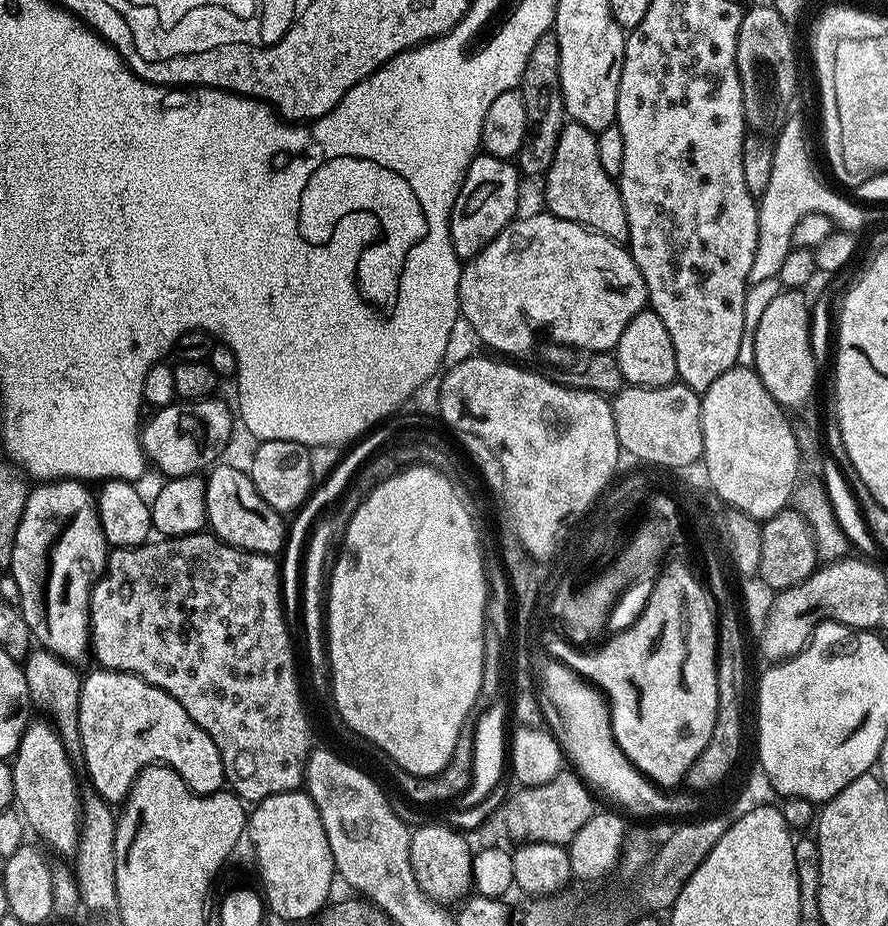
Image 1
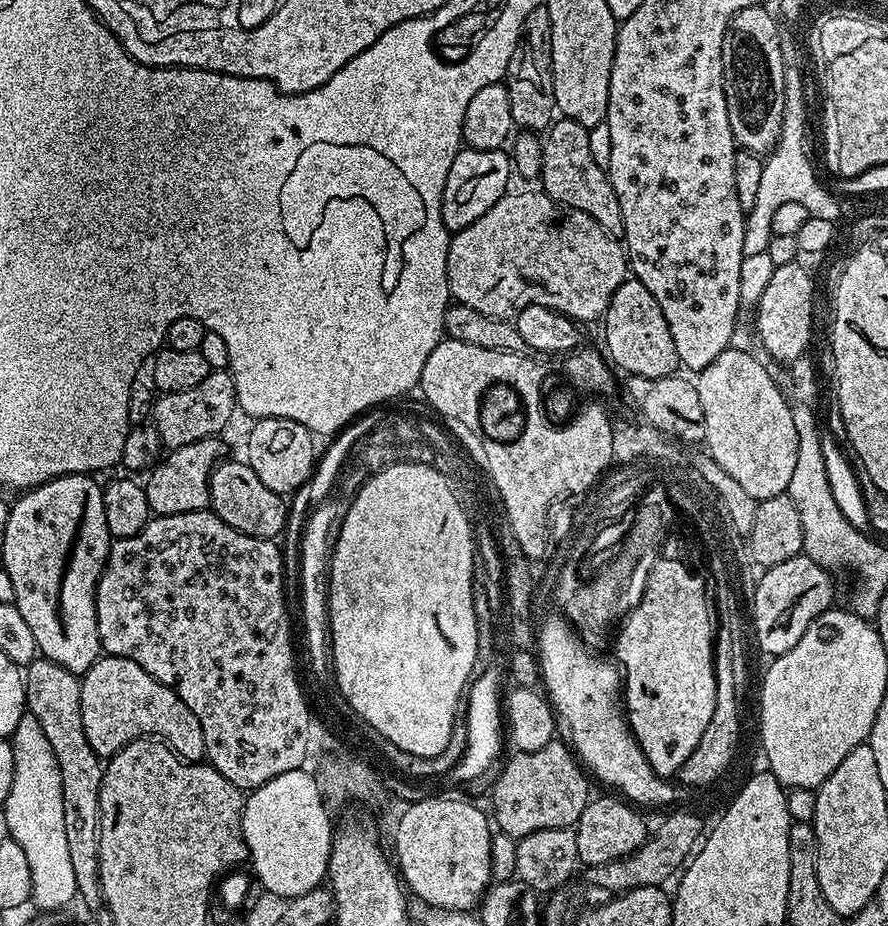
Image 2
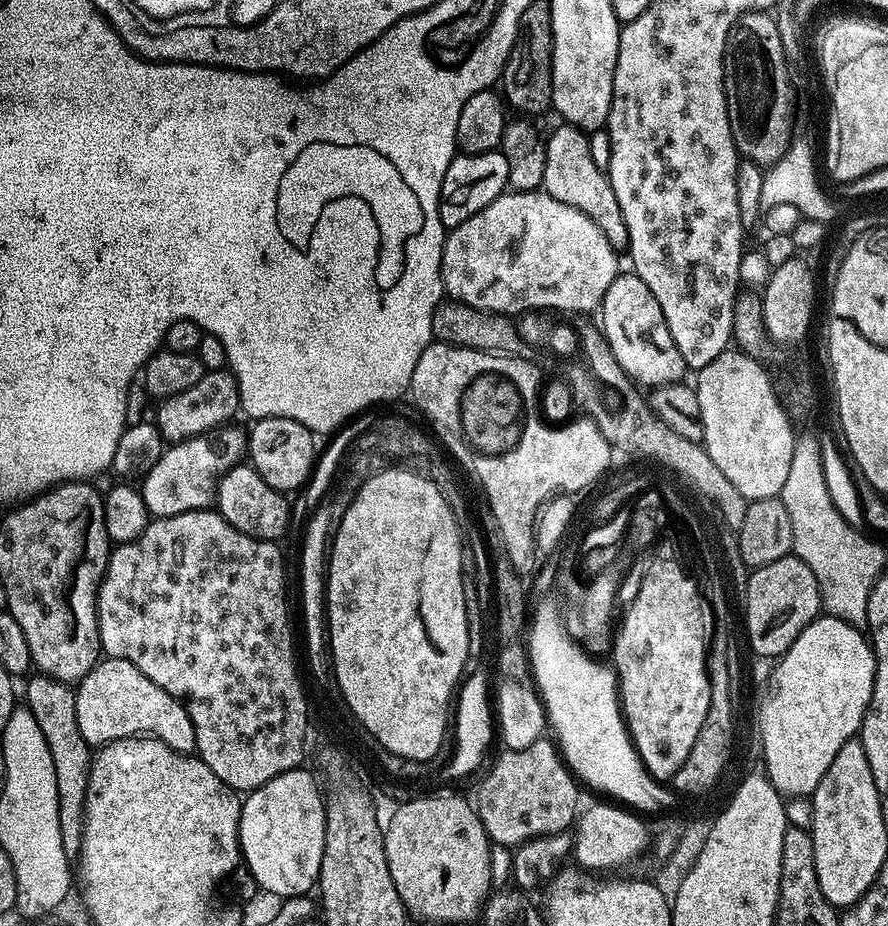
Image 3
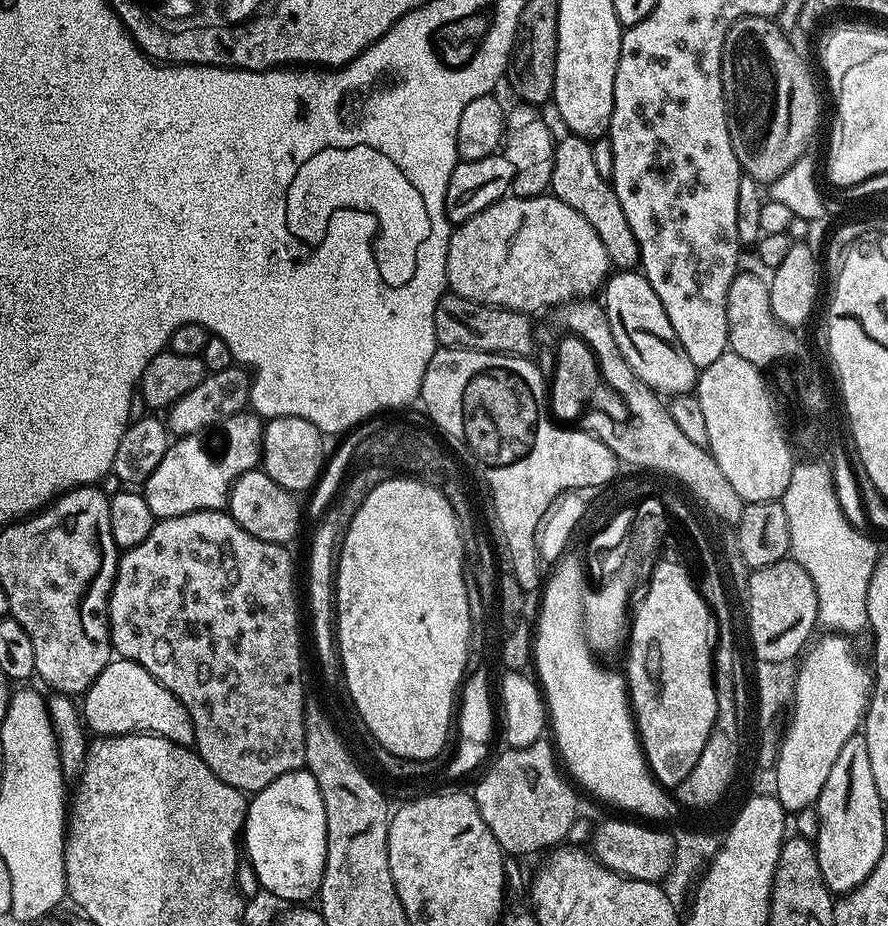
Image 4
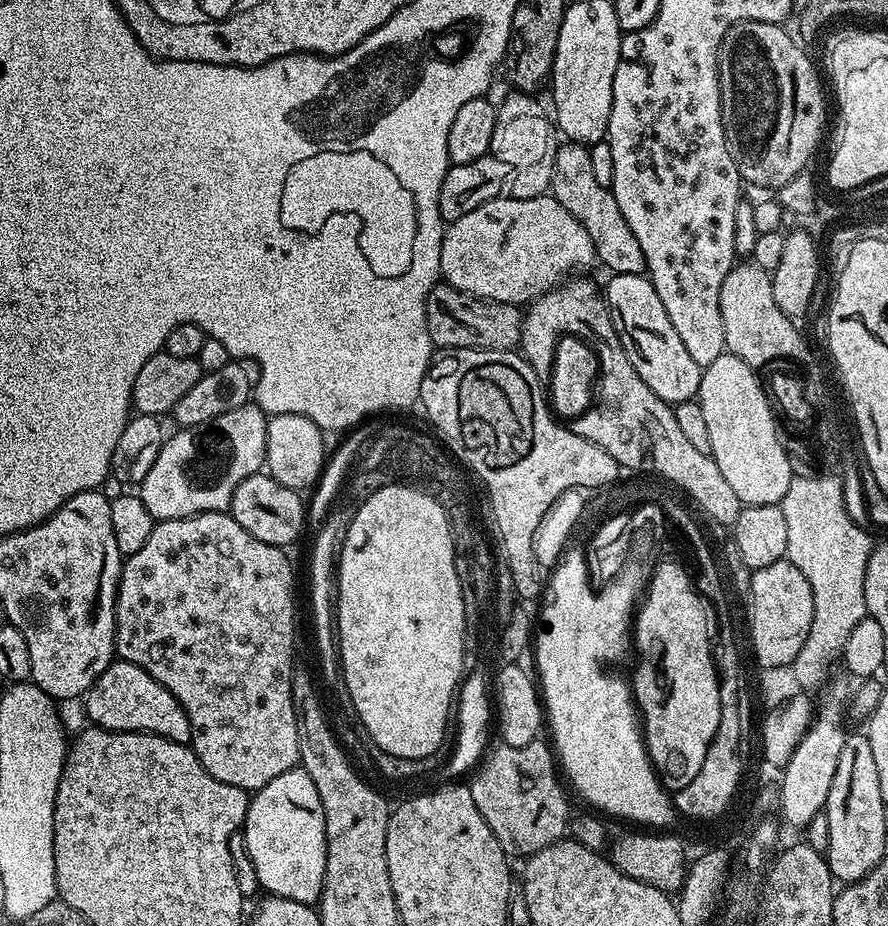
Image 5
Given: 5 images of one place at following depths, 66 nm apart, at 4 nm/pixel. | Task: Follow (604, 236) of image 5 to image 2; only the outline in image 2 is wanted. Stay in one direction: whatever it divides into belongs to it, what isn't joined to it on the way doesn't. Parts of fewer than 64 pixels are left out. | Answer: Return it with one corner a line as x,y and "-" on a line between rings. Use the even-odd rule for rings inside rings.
560,118
547,129
542,143
544,146
542,173
544,195
549,196
561,209
586,214
609,236
623,237
622,206
614,194
612,184
608,181
606,169
598,166
598,162
594,162
594,154
590,154
588,129
573,120

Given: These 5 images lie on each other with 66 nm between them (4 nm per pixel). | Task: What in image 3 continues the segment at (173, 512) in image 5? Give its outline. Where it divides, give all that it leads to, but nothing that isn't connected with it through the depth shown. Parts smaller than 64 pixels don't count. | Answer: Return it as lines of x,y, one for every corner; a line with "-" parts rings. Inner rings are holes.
221,426
165,447
157,464
143,477
142,491
153,517
173,516
209,507
217,499
218,481
246,456
246,432
233,426

